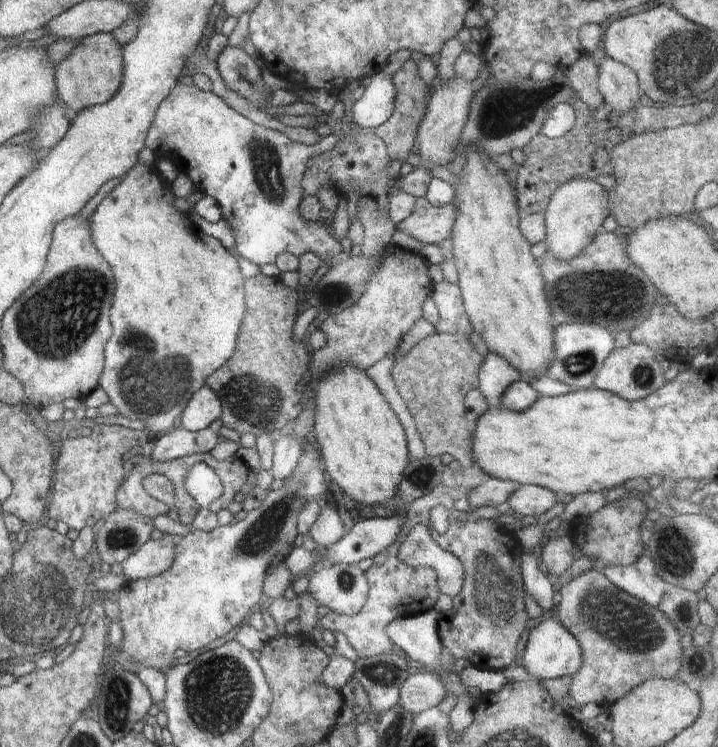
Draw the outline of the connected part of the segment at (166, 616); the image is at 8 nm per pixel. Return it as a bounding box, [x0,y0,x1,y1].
[106,440,327,673]

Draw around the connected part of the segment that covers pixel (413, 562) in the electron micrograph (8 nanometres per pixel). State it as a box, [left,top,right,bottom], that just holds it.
[398,524,464,598]

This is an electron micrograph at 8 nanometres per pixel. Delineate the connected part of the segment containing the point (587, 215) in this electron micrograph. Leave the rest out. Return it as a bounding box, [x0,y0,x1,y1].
[544,176,611,260]

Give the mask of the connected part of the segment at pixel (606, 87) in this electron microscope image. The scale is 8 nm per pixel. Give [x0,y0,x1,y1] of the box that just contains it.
[598,56,641,114]

